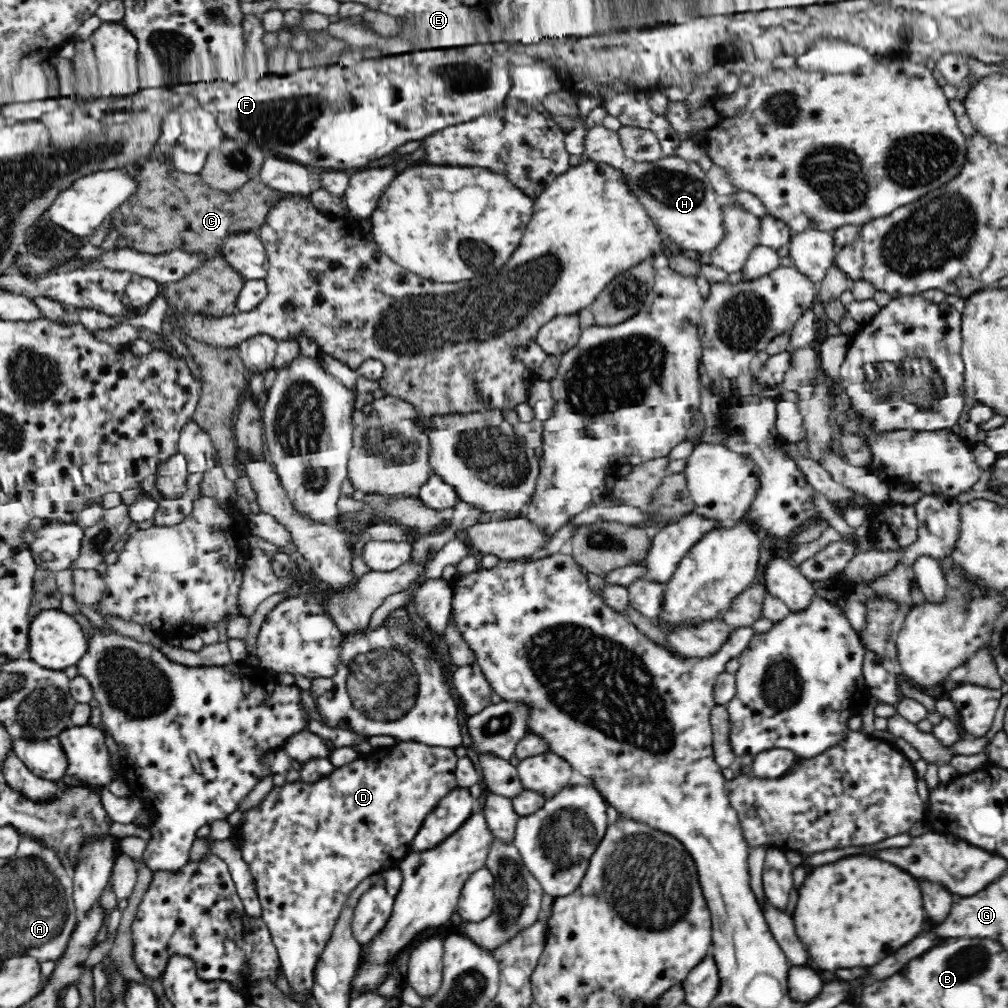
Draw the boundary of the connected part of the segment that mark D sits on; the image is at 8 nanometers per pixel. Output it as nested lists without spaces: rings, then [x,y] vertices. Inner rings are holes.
[[[396,742],[393,746],[384,750],[372,749],[369,754],[358,756],[350,764],[336,767],[332,774],[324,776],[324,778],[320,778],[316,782],[304,783],[301,780],[296,780],[296,782],[286,781],[282,786],[273,785],[272,790],[262,798],[260,803],[244,811],[239,818],[239,823],[236,824],[235,828],[232,826],[230,839],[232,842],[235,840],[235,847],[240,851],[242,861],[248,865],[252,884],[262,905],[261,919],[268,927],[272,942],[279,956],[281,970],[292,988],[303,992],[303,994],[313,992],[313,972],[316,963],[319,962],[320,953],[327,945],[330,933],[336,921],[340,918],[342,910],[344,910],[347,898],[356,894],[355,889],[358,888],[358,884],[362,884],[362,880],[366,880],[372,874],[383,873],[398,867],[413,850],[412,841],[419,831],[423,820],[444,796],[447,796],[454,788],[458,787],[455,776],[458,760],[452,748],[432,747],[414,742]]]

